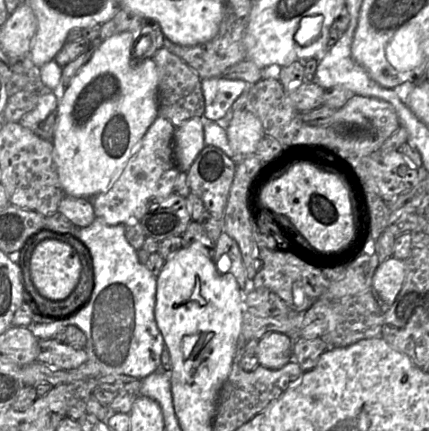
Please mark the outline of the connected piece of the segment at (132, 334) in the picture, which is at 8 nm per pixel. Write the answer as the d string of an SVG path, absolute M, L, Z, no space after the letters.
M96 217L90 226L79 228L76 237L86 245L93 262L94 290L88 306L71 319L52 323L32 323L28 328L36 338L45 340L53 339L58 331L65 330L67 326L76 326L87 338L84 347L88 356L87 362L95 363L103 373L128 375L142 380L160 370L161 352L165 348L154 317L157 278L139 262L137 251L125 238L125 225L110 226L102 218Z

